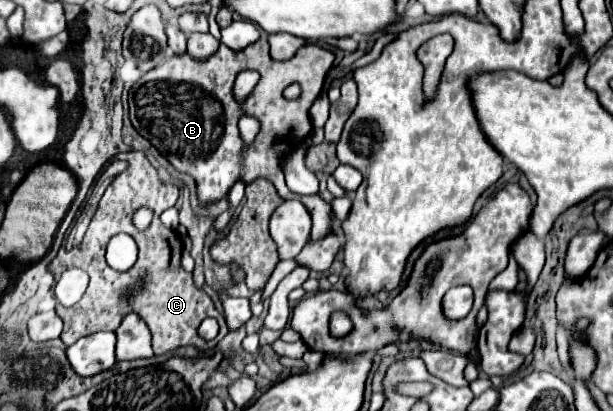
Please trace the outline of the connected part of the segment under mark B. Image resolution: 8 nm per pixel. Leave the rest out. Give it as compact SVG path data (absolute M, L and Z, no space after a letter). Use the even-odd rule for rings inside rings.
M258 41L256 45L244 49L244 53L232 53L226 45L220 45L208 61L192 63L188 53L184 57L168 57L164 65L146 73L130 89L130 121L134 129L146 137L176 171L194 177L200 205L220 201L228 195L236 181L250 183L256 177L266 177L276 185L276 191L285 200L299 199L308 207L308 213L314 219L312 239L320 239L332 225L330 203L322 201L318 193L307 197L294 195L284 183L282 159L312 133L308 111L322 91L326 73L332 69L334 55L332 51L296 53L292 59L278 63L268 51L268 43ZM246 69L258 71L260 80L252 93L240 103L236 101L232 87L236 75ZM292 83L298 83L302 93L296 99L286 99L284 89ZM244 113L260 121L258 137L248 147L238 131L238 121ZM280 143L286 145L286 149L274 149Z

